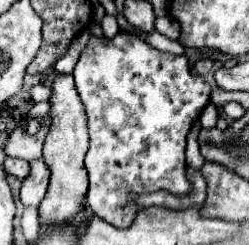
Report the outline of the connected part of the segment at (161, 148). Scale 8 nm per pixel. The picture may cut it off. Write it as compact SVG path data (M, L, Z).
M118 31L112 39L92 37L84 47L72 75L88 117L90 149L86 153L86 169L90 177L90 189L86 205L94 211L94 215L116 227L128 227L134 215L140 211L140 207L134 203L128 205L130 193L168 189L176 195L186 195L190 191L190 183L184 177L186 135L210 101L210 85L204 81L204 77L190 73L186 55L176 57L158 51L140 37Z

